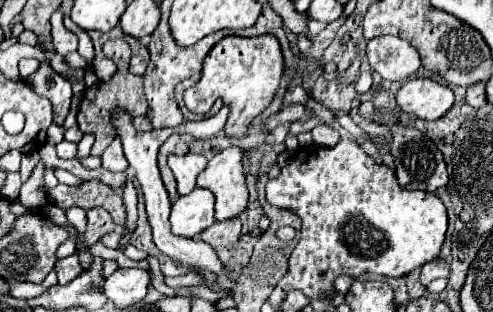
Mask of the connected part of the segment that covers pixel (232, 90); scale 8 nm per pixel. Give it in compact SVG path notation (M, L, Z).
M263 34L263 36L255 36L255 38L243 38L243 36L225 36L219 44L215 44L215 48L211 48L211 52L205 56L203 60L203 70L201 70L201 80L185 90L185 106L189 108L189 112L193 114L203 114L203 110L211 110L213 102L217 98L221 98L227 106L229 106L229 122L225 128L225 134L229 138L245 138L249 134L249 130L253 128L253 120L273 102L281 78L285 74L285 60L283 60L283 52L281 52L281 44L273 34Z

